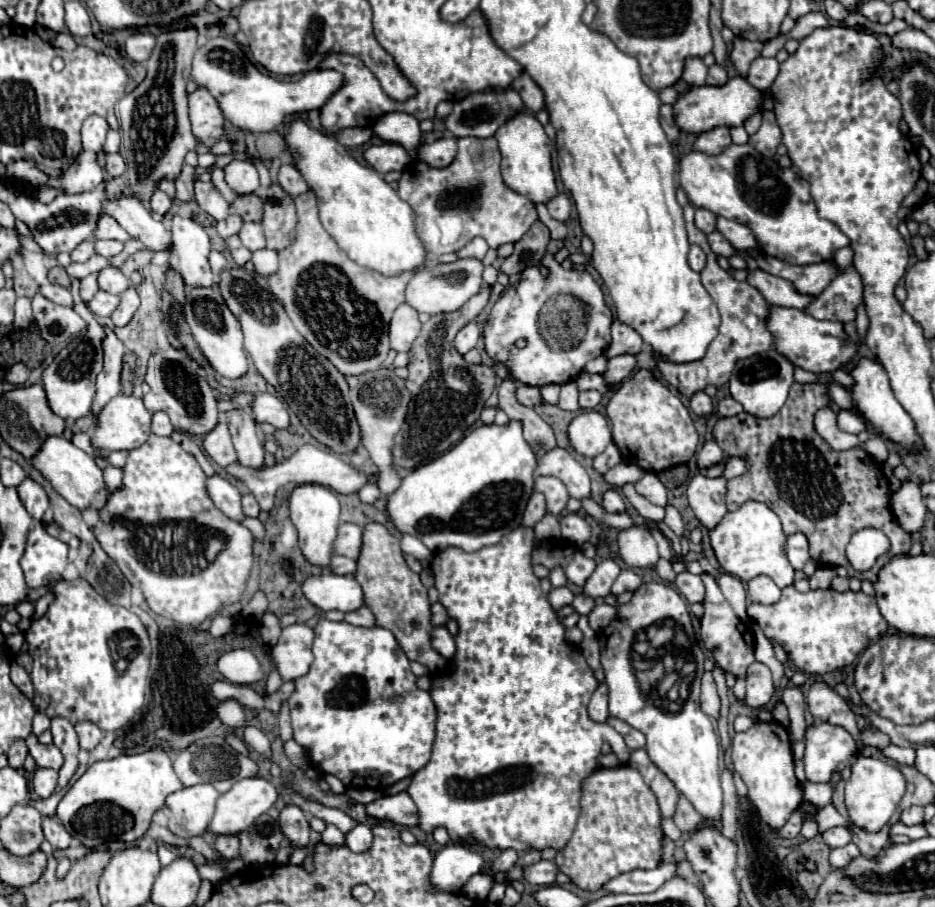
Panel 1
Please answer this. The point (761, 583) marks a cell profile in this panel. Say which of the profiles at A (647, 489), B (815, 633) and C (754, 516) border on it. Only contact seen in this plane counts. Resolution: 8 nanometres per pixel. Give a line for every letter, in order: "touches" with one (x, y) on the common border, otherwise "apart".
A: apart
B: touches (767, 604)
C: touches (768, 577)

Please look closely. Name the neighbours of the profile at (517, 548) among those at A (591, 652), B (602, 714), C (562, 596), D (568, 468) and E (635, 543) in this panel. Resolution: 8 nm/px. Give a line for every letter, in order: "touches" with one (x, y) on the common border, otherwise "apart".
A: touches (588, 664)
B: touches (587, 707)
C: touches (549, 603)
D: apart
E: apart

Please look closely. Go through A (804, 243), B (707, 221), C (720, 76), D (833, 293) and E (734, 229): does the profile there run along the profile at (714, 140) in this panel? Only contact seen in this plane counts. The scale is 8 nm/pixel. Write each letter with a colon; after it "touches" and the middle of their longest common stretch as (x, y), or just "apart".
A: touches (707, 152)
B: apart
C: apart
D: apart
E: apart

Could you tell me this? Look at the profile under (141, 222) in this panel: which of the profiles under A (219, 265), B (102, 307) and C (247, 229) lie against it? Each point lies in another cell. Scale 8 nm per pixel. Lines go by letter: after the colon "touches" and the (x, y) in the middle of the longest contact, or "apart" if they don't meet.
A: apart
B: apart
C: apart

